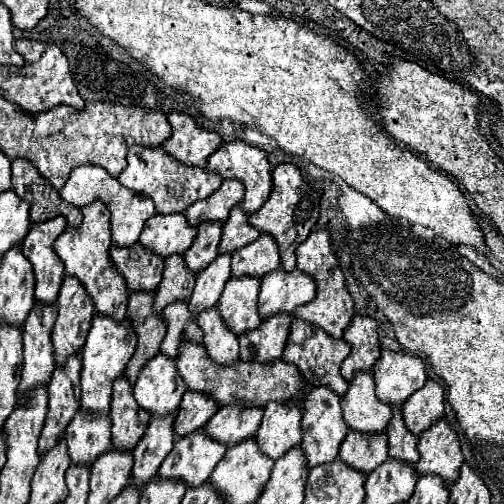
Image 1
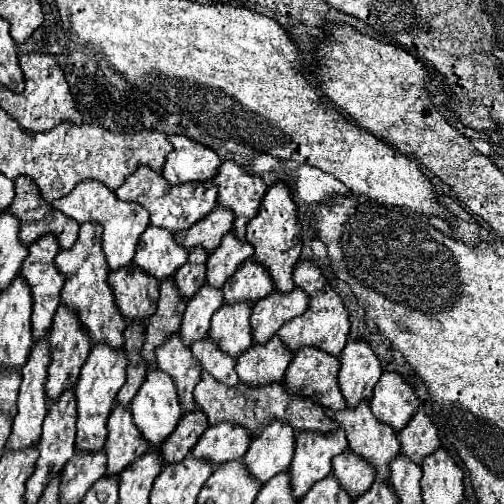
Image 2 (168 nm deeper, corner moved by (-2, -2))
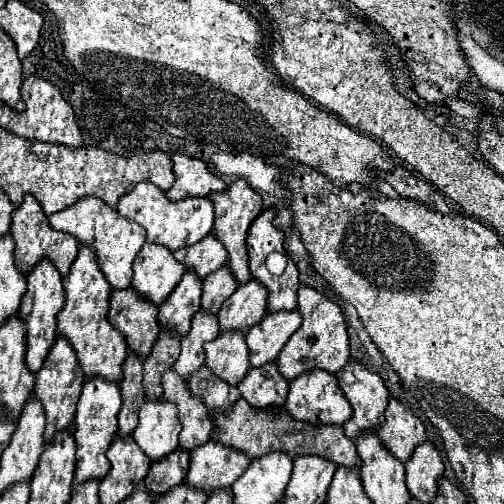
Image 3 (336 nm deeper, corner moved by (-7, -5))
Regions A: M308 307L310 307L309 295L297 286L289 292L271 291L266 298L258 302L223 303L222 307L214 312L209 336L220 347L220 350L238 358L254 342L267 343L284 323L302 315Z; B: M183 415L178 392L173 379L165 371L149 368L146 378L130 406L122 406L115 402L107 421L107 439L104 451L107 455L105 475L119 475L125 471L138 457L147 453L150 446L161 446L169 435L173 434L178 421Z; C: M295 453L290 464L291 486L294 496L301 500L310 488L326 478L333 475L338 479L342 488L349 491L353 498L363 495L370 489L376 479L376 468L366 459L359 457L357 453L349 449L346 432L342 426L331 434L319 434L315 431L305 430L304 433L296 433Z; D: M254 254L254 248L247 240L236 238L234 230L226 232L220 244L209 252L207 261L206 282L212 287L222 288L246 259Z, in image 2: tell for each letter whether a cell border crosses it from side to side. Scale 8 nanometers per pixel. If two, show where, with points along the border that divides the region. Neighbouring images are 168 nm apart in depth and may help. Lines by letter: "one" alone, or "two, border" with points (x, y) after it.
A: two, border (253, 302), (249, 322), (255, 341)
B: two, border (129, 406), (134, 425), (151, 445)
C: two, border (348, 448), (346, 447), (331, 460), (331, 474)
D: one

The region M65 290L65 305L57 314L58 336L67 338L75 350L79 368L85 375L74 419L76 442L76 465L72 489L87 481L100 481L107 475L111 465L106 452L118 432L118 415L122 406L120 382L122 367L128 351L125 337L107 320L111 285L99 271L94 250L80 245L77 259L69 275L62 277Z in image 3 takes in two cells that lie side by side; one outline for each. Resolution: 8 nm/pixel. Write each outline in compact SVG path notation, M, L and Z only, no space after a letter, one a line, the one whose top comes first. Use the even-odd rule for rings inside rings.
M80 245L77 259L71 266L69 275L62 277L65 290L65 305L57 314L58 336L67 338L71 349L75 350L79 368L86 379L103 378L117 384L122 381L122 367L128 351L125 337L107 320L111 285L99 271L94 250Z
M98 377L86 379L76 406L73 425L77 457L72 489L87 481L100 481L109 472L111 465L106 452L118 432L121 406L120 384Z

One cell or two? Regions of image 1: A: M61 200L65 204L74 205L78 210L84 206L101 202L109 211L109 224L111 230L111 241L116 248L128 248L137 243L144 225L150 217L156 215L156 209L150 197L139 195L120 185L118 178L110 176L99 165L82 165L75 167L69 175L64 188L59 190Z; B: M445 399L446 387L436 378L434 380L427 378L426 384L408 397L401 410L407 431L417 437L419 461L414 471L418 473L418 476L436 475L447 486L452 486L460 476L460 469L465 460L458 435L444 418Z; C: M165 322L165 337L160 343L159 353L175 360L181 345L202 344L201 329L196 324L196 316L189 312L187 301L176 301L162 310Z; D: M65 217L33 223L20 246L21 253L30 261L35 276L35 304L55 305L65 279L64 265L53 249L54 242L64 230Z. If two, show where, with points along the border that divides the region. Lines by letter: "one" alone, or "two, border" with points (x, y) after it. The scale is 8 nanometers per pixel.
A: one
B: two, border (443, 418), (439, 418), (431, 424), (417, 438)
C: one
D: one

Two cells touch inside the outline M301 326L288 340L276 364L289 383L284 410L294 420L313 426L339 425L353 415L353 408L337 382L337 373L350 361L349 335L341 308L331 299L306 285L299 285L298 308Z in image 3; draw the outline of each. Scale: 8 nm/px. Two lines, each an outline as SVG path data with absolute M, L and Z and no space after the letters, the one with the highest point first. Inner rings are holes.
M299 285L298 308L301 326L288 340L277 357L276 364L287 383L298 378L301 373L311 370L325 370L336 376L350 361L349 335L341 308L331 299L306 285Z
M320 369L301 373L298 378L289 383L289 393L284 410L294 420L307 422L313 426L339 425L343 427L343 424L353 415L353 408L341 391L337 377Z

